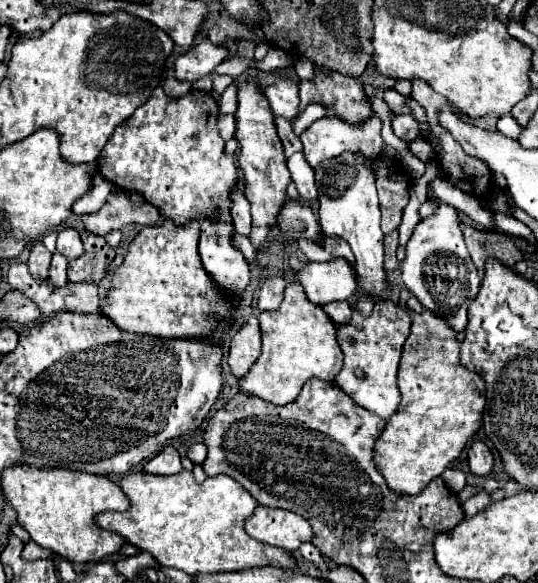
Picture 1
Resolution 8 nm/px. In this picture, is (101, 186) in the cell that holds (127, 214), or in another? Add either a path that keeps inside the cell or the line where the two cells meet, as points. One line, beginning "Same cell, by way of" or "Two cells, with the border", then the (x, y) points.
Two cells, with the border (79, 218), (86, 214), (98, 212), (112, 193)

